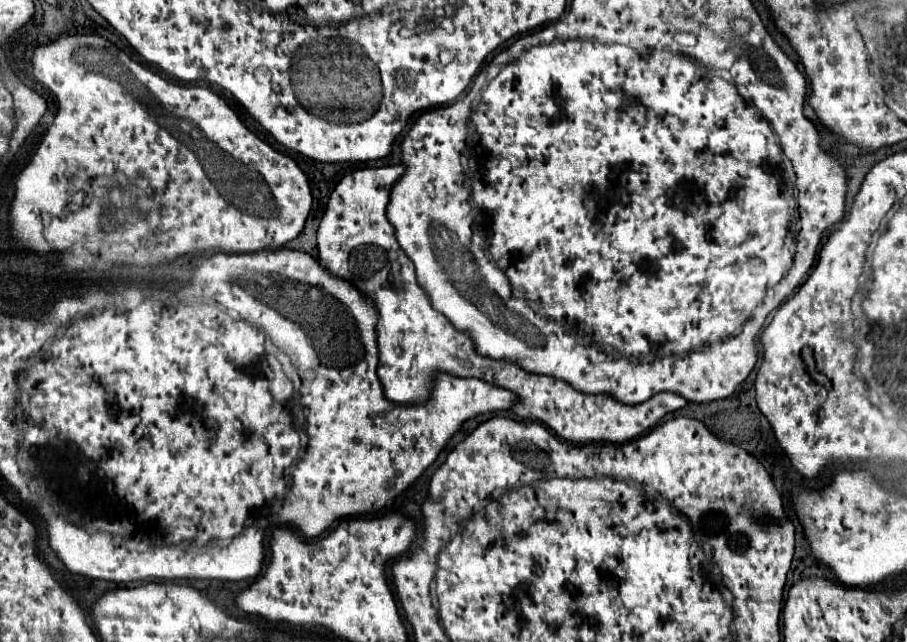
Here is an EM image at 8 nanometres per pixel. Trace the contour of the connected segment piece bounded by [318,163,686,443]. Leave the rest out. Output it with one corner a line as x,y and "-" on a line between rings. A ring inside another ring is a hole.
400,163
360,169
342,177
328,199
318,227
320,263
330,269
330,273
348,279
358,289
368,293
378,305
378,377
390,401
416,403
426,399
436,369
458,377
478,377
486,383
514,391
520,399
514,413
518,413
522,419
538,419
554,429
560,437
576,443
624,443
636,439
648,433
664,415
686,405
686,399
676,393
660,393
640,405
622,405
604,395
584,395
560,379
526,373
514,363
480,357
474,351
472,341
464,333
456,331
442,313
432,309
426,293
416,283
414,263
396,243
394,227
386,219
390,187
402,175
402,169
404,165

